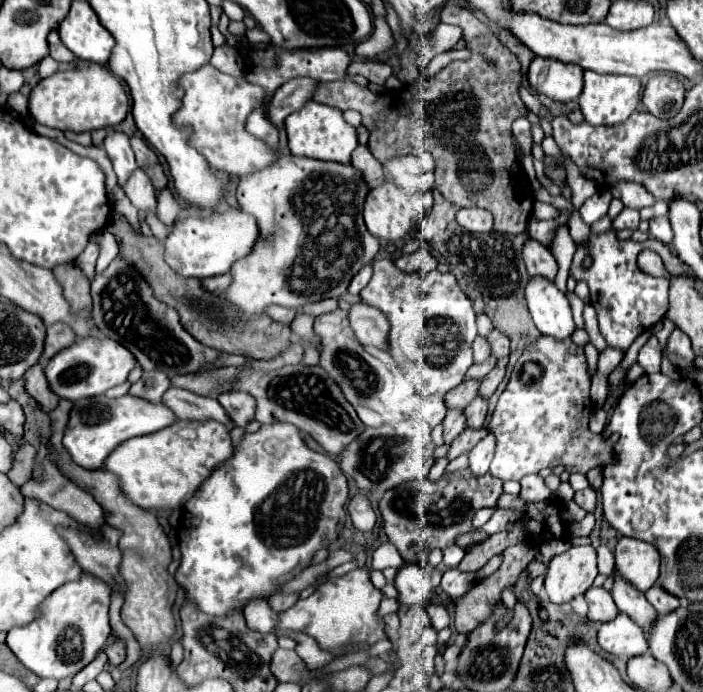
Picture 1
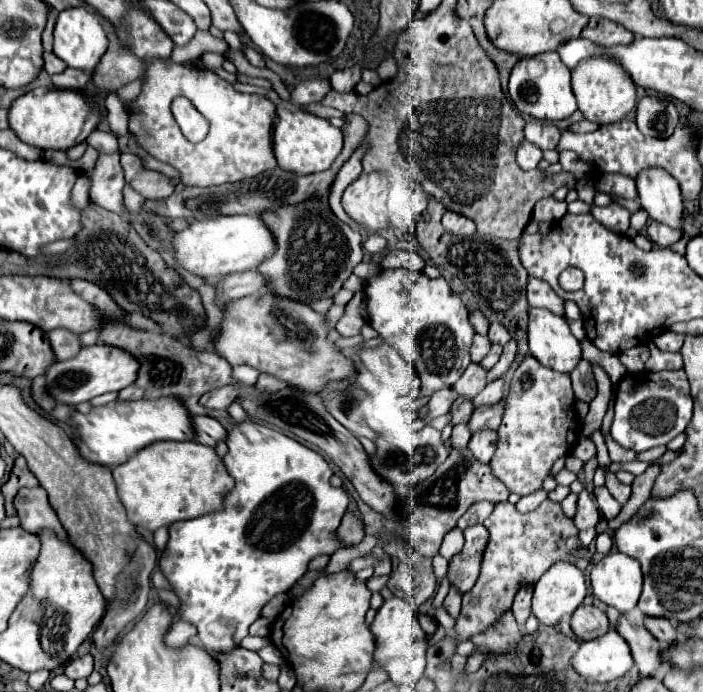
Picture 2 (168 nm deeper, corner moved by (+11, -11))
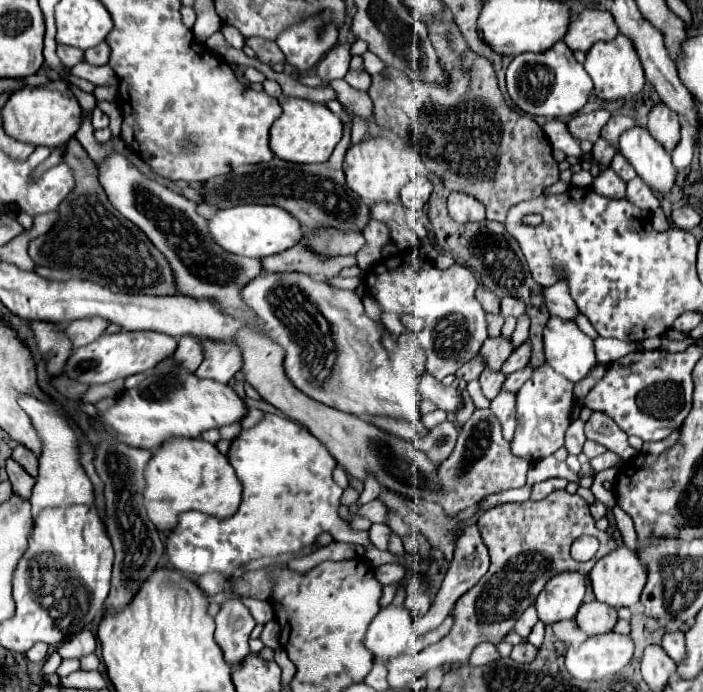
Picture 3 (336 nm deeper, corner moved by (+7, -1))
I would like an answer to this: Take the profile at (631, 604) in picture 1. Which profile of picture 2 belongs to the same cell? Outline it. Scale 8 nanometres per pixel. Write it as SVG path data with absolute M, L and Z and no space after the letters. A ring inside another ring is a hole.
M621 616L617 622L617 632L627 640L641 676L649 676L661 666L661 644L647 628L631 624L627 618Z

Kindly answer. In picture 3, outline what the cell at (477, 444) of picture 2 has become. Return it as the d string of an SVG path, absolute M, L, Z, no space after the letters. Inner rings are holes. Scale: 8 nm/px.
M501 390L497 398L491 400L491 412L499 418L503 426L503 436L507 440L513 438L513 432L517 428L517 412L515 412L515 392Z

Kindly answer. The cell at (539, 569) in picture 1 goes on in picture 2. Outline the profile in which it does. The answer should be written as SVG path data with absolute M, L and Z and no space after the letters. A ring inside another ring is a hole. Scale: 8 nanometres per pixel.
M521 586L521 590L517 592L517 596L513 600L511 610L513 610L519 626L523 626L527 616L531 614L531 596L533 596L533 586Z

